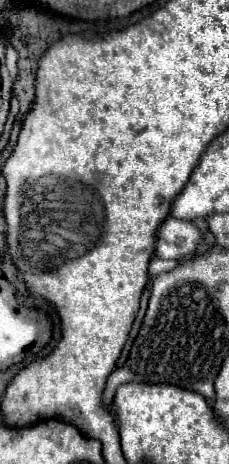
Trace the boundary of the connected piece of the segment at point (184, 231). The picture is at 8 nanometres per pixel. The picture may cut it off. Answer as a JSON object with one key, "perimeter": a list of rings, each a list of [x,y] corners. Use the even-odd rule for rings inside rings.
{"perimeter":[[[168,216],[156,230],[154,256],[162,260],[184,260],[196,252],[200,242],[202,234],[194,224]]]}

